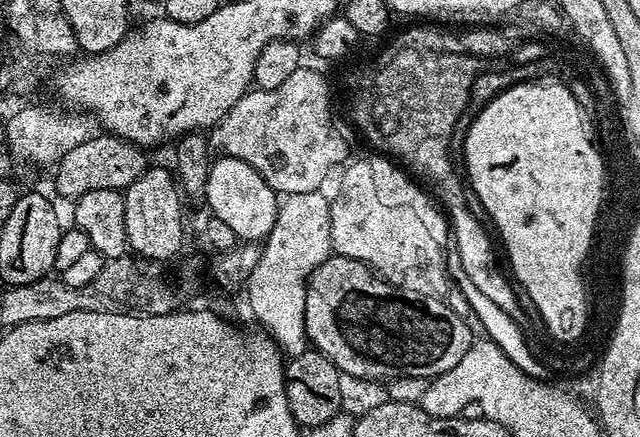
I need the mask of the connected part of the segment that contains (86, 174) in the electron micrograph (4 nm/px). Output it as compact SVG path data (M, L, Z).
M94 135L87 143L79 143L72 151L67 151L55 166L57 172L57 193L61 197L76 199L87 195L87 191L103 191L104 189L125 190L135 183L139 175L147 167L146 150L139 145L132 145L122 137L112 135Z

